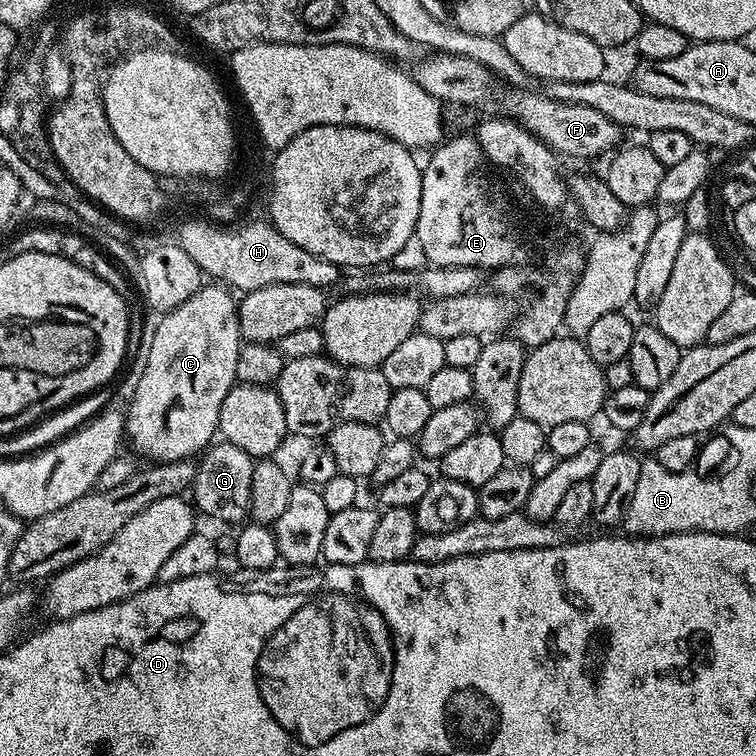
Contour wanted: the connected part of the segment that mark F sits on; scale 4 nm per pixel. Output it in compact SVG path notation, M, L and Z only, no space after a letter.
M441 52L425 56L416 69L411 69L410 75L418 82L418 86L422 86L422 90L426 90L426 94L441 102L449 100L464 108L485 108L488 111L485 113L514 120L561 157L577 156L580 160L588 160L603 152L611 153L621 143L622 129L610 122L606 114L590 110L590 106L558 102L540 90L532 92L528 88L514 88L496 79L490 70L486 70L486 66L478 66L474 58L458 58Z

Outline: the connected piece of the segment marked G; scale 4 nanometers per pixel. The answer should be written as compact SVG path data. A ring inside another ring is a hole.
M227 442L213 443L199 457L196 465L196 477L190 489L195 507L201 513L204 511L212 520L221 520L224 524L236 524L235 526L243 525L249 519L250 478L253 463L253 457L238 450L238 446Z

